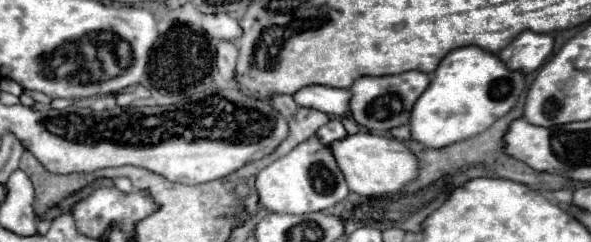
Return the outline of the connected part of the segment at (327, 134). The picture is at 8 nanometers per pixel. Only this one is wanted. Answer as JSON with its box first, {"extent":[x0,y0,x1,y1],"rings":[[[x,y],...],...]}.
{"extent":[317,118,347,144],"rings":[[[335,118],[335,120],[329,120],[329,122],[317,132],[317,136],[319,136],[323,142],[331,144],[331,142],[335,142],[335,140],[345,138],[345,136],[347,136],[347,130],[345,130],[341,118]]]}

